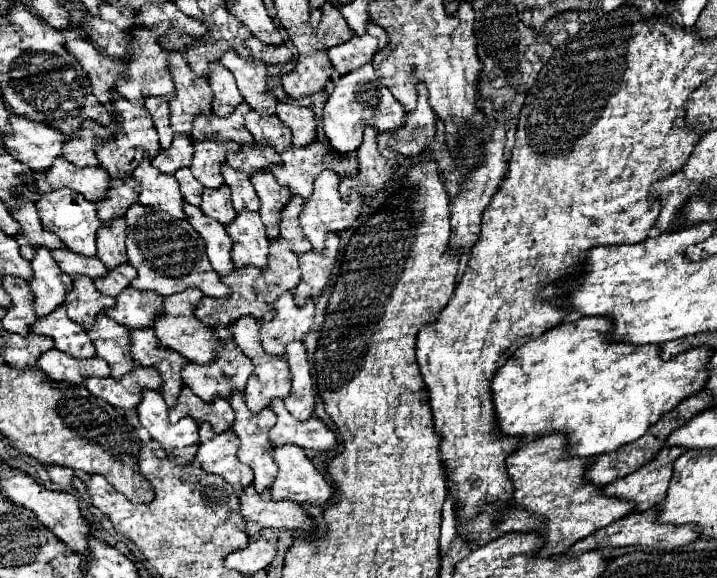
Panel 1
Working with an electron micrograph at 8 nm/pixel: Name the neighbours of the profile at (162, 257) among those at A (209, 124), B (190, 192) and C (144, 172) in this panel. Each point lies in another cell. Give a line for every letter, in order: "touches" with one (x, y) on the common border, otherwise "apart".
A: apart
B: apart
C: touches (162, 211)

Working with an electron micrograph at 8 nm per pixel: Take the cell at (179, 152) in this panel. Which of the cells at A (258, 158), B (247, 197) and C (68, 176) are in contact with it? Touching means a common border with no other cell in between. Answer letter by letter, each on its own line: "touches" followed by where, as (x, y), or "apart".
A: apart
B: apart
C: apart

